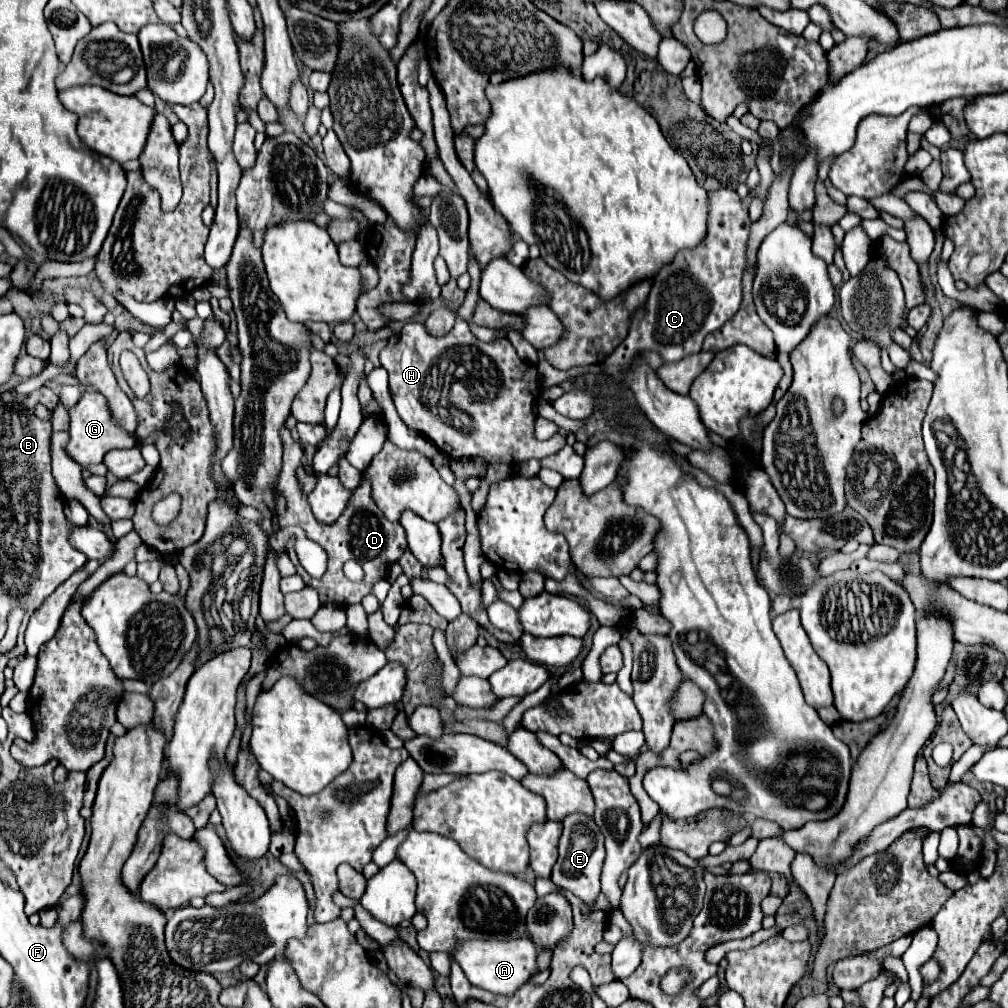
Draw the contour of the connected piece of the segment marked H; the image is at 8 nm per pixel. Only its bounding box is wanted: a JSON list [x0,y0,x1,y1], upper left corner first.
[379,318,565,466]

